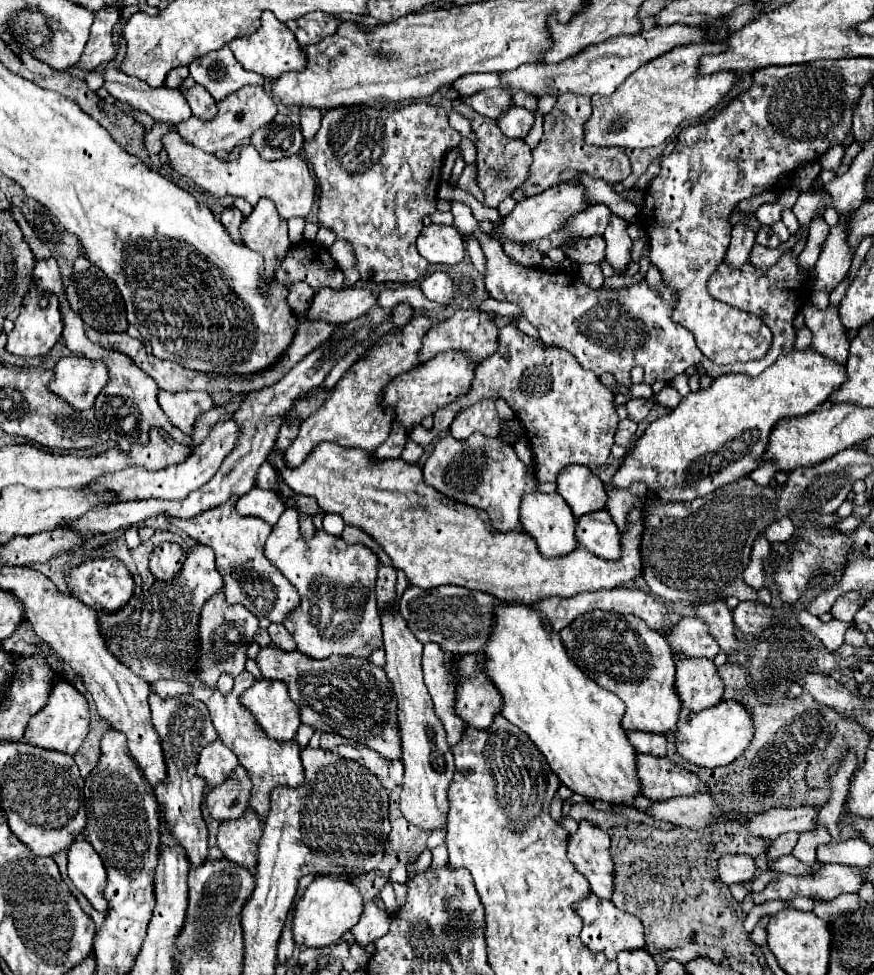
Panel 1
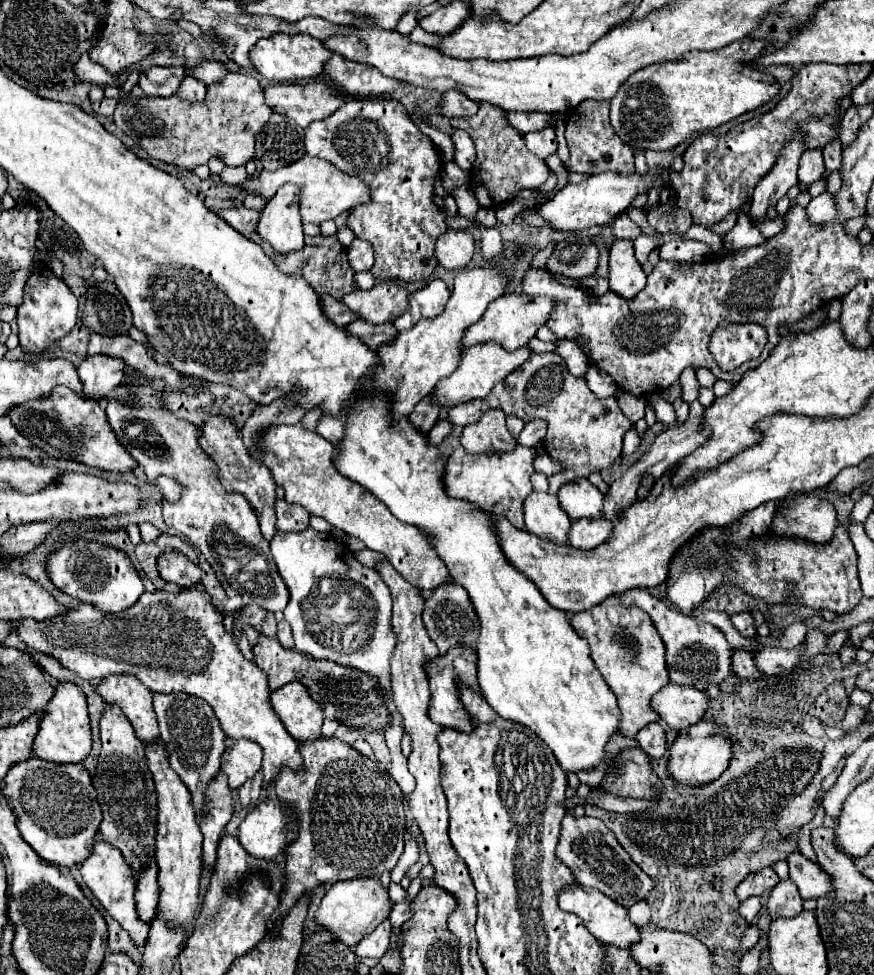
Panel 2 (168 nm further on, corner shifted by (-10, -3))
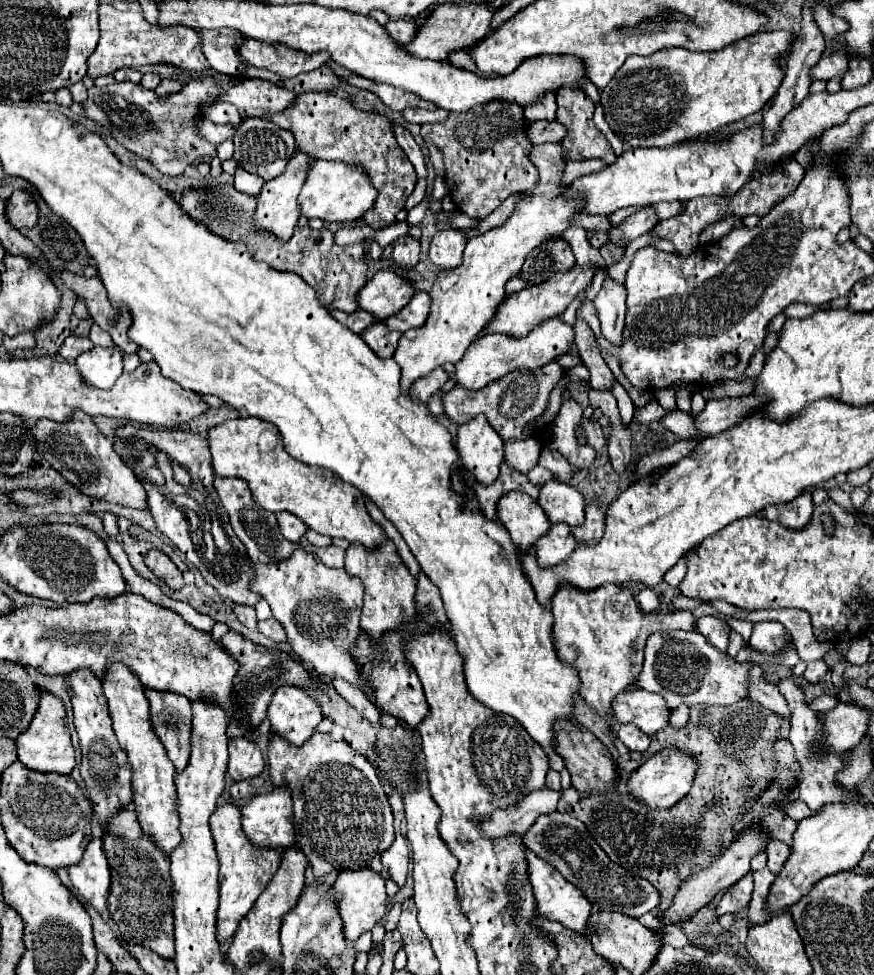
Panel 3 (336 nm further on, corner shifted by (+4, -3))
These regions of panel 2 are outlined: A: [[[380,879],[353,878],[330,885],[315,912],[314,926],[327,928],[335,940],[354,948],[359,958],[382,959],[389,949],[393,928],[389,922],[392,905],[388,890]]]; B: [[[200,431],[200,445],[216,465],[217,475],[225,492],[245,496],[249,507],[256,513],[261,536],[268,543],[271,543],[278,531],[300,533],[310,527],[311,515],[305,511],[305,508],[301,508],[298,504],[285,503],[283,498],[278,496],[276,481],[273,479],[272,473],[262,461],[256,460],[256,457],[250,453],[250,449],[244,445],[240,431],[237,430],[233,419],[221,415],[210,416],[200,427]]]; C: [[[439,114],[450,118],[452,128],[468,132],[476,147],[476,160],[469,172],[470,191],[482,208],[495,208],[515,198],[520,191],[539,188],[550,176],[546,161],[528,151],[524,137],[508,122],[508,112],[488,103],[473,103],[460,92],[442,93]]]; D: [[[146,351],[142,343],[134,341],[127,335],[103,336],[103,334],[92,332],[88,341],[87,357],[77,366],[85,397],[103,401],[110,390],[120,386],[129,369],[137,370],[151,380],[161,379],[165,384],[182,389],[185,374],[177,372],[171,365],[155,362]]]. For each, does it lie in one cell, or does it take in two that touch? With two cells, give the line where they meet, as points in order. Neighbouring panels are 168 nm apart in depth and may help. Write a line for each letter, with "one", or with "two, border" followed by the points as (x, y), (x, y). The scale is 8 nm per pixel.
A: two, border (388, 919), (381, 922), (354, 948)
B: two, border (278, 496), (274, 502), (274, 510), (276, 526), (279, 530)
C: two, border (479, 104), (477, 110), (471, 115), (462, 118), (456, 116), (450, 118)
D: two, border (87, 356), (96, 353), (119, 356), (128, 369)

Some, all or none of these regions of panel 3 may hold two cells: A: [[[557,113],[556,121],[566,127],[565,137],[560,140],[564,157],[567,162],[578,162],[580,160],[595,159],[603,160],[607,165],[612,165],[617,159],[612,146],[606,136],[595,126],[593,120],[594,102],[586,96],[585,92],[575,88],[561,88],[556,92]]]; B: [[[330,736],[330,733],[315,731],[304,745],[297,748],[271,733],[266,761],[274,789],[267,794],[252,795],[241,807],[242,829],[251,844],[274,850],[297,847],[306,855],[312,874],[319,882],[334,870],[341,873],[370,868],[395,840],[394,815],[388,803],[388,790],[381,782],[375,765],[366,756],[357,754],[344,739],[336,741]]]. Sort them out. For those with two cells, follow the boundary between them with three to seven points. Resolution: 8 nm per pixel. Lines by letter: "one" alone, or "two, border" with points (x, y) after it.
A: one
B: two, border (274, 787), (286, 786), (290, 790), (295, 846)

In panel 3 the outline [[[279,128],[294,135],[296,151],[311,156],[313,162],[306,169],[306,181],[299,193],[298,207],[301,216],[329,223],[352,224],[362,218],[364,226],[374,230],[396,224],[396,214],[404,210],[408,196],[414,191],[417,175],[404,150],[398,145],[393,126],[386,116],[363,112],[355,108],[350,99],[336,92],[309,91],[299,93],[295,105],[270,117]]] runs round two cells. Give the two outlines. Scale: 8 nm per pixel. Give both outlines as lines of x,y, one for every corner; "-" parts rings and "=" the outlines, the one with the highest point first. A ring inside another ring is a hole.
309,91
299,93
295,105
270,119
279,128
292,132
296,151
312,159
343,162
368,176
377,196
373,206
361,216
364,226
380,230
396,224
396,214
404,210
408,196
414,191
417,175
398,145
393,126
386,116
358,110
350,99
345,100
336,92
=
313,159
306,169
306,181
299,193
298,207
301,216
319,219
329,223
352,224
370,209
376,199
377,191
359,169
343,162

